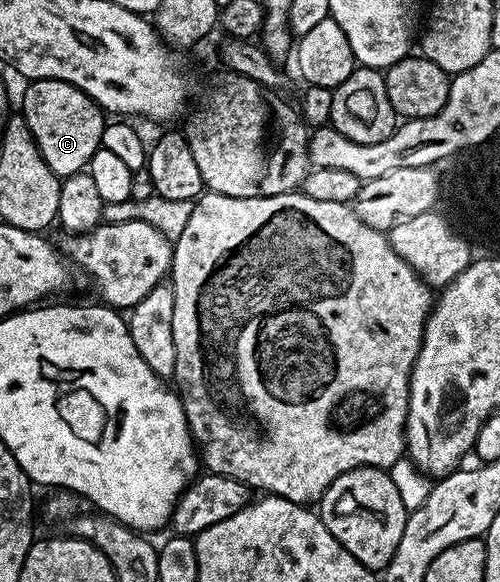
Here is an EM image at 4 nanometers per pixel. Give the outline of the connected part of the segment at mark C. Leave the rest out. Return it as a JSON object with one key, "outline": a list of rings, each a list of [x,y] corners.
{"outline":[[[32,81],[26,87],[21,115],[29,123],[50,171],[60,179],[84,172],[103,144],[104,110],[89,95],[64,81]]]}

